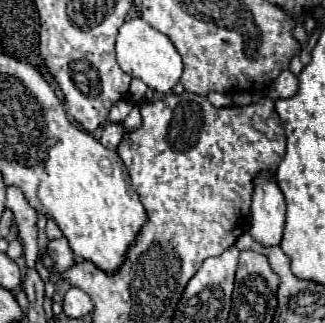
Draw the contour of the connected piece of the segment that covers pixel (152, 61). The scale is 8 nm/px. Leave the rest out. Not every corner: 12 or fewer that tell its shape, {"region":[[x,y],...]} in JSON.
{"region":[[141,18],[119,28],[117,64],[159,94],[183,74],[171,40]]}

